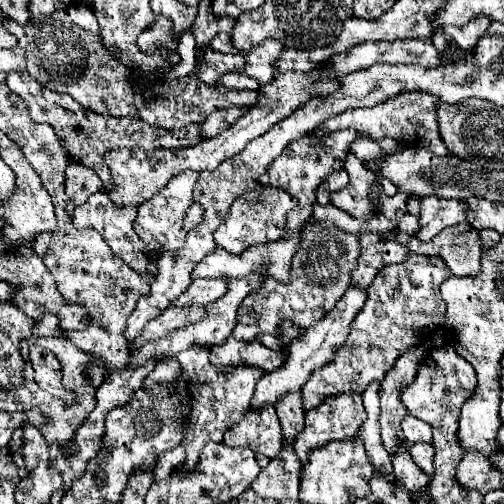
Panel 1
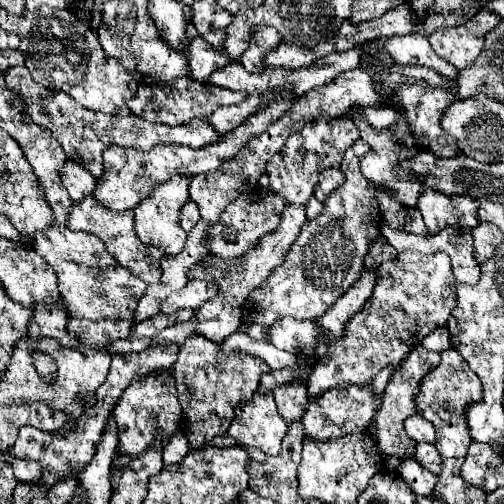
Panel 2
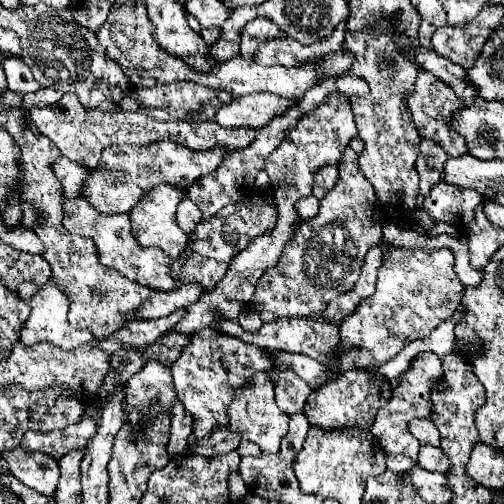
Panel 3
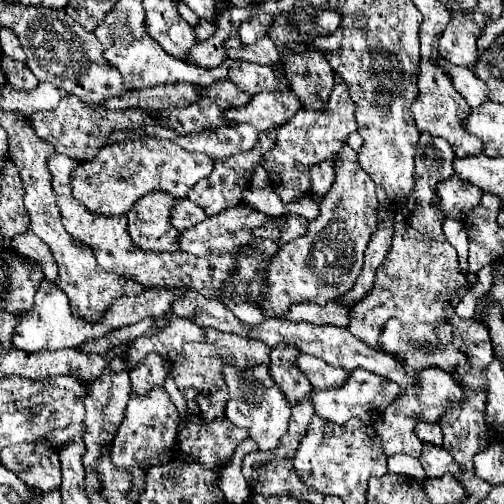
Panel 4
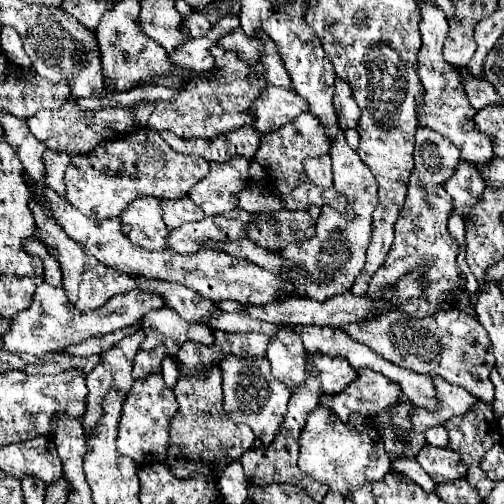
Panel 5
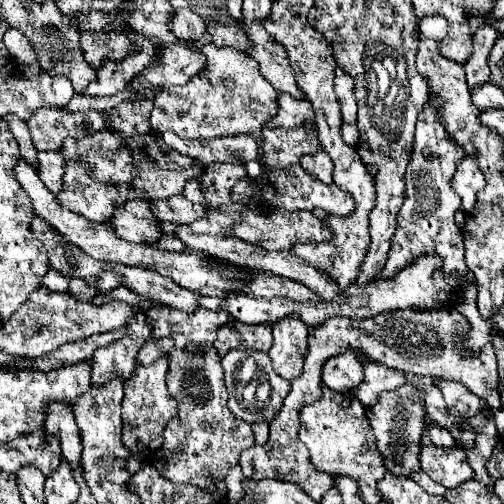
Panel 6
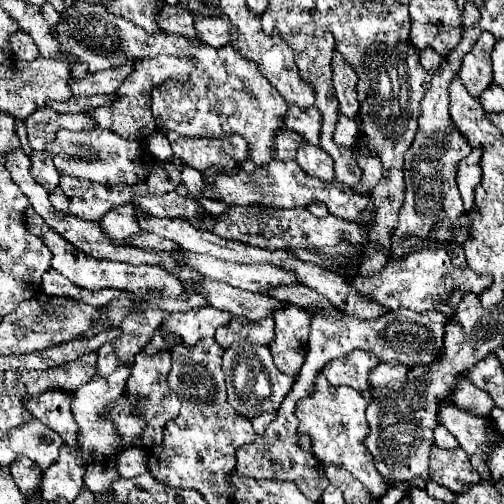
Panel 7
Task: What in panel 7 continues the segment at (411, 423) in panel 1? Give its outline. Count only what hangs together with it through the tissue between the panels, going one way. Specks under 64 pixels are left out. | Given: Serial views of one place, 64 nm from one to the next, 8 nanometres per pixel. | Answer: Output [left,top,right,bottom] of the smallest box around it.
[434,426,458,450]

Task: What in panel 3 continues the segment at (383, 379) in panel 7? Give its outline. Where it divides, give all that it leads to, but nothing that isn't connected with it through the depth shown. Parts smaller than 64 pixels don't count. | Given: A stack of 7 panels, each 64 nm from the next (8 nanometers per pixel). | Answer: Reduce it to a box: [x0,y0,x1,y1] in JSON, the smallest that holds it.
[304,372,390,430]

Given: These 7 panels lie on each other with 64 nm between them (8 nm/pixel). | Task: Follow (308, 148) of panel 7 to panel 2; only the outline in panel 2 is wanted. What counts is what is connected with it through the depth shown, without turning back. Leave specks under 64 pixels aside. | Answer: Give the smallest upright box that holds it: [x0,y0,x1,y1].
[314,168,344,202]

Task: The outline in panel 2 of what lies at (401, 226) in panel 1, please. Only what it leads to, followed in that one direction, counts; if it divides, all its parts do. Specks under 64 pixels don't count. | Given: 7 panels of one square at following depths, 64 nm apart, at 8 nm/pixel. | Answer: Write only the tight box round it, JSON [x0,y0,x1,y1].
[404,208,427,235]

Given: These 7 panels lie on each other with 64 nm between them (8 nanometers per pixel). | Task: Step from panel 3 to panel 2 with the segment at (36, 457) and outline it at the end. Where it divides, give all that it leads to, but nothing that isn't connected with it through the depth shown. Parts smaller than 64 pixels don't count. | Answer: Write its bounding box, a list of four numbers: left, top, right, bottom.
[14,458,42,482]

